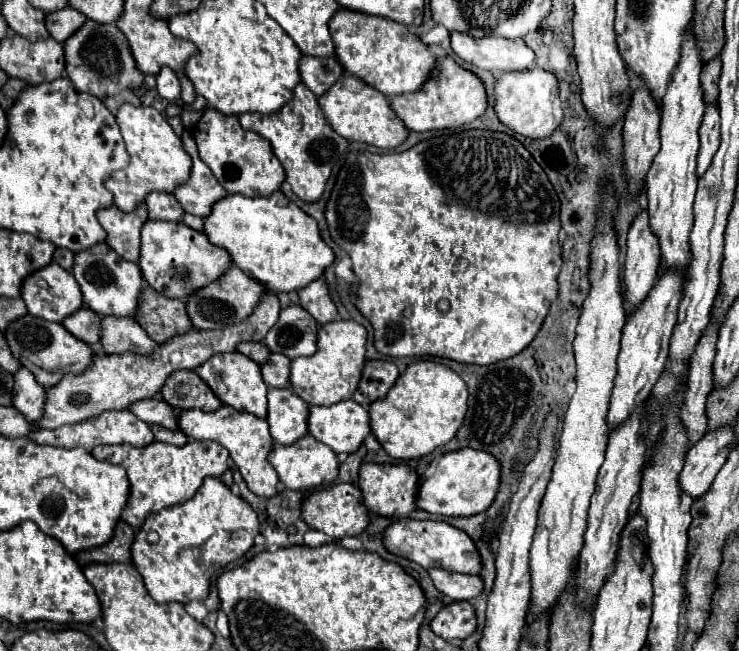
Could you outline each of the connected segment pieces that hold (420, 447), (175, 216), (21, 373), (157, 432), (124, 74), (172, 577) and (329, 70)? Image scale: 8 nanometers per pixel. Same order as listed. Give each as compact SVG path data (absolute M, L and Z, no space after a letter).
M418 361L408 365L384 399L370 405L370 431L394 459L418 459L454 439L466 415L468 391L462 379L446 365Z
M150 193L146 195L146 207L148 207L148 219L162 219L162 221L180 221L184 215L182 207L178 207L178 201L172 193Z
M20 367L14 373L12 407L18 409L26 421L34 421L38 415L42 415L42 399L44 387L40 387L40 383L34 383L34 375L30 375L26 367Z
M150 427L152 433L154 433L154 439L156 441L162 441L162 443L170 443L170 445L186 445L186 435L182 431L176 431L176 429L164 429L164 427Z
M84 21L84 25L64 41L64 65L76 91L86 91L98 99L142 85L142 73L134 67L126 37L114 25Z
M206 477L196 495L180 505L166 507L158 513L148 513L144 525L136 531L130 555L132 565L140 573L150 597L158 603L188 603L190 599L204 599L208 595L210 573L218 567L240 559L252 545L260 531L256 511L238 495L234 495L218 477Z
M302 55L298 63L298 71L300 71L300 81L318 97L326 93L328 87L336 83L336 79L340 79L342 75L342 67L334 57L318 59L318 57Z

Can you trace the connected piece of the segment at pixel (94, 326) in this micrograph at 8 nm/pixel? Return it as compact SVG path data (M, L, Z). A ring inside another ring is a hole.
M80 307L76 313L68 315L64 321L62 321L62 327L72 333L76 339L84 341L86 345L96 345L98 339L100 339L100 317L90 311L88 307Z

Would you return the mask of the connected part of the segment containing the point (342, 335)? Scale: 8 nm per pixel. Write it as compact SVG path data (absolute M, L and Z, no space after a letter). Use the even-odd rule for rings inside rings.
M330 321L326 325L318 325L318 351L312 357L292 359L290 361L290 387L292 391L304 399L308 405L332 405L354 395L354 387L358 387L358 379L362 373L362 361L366 359L366 329L356 321Z

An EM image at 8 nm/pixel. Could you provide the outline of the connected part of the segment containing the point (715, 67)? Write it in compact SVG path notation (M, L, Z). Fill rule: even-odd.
M714 57L710 63L706 63L702 67L700 87L704 91L704 101L708 105L718 105L718 79L720 79L720 71L722 71L720 57Z

